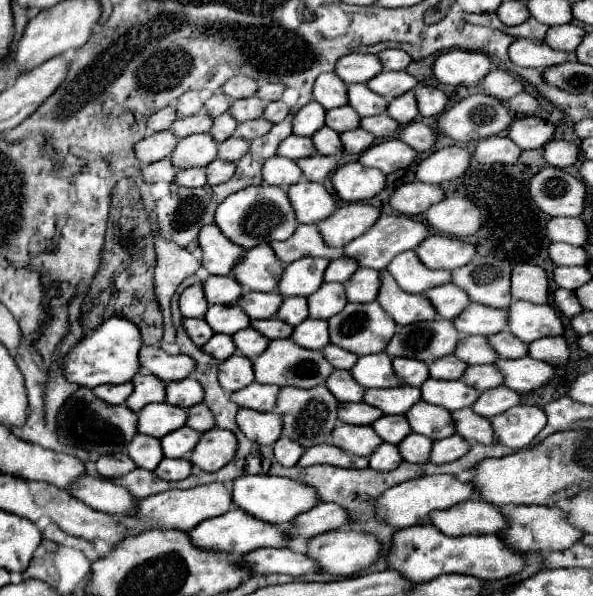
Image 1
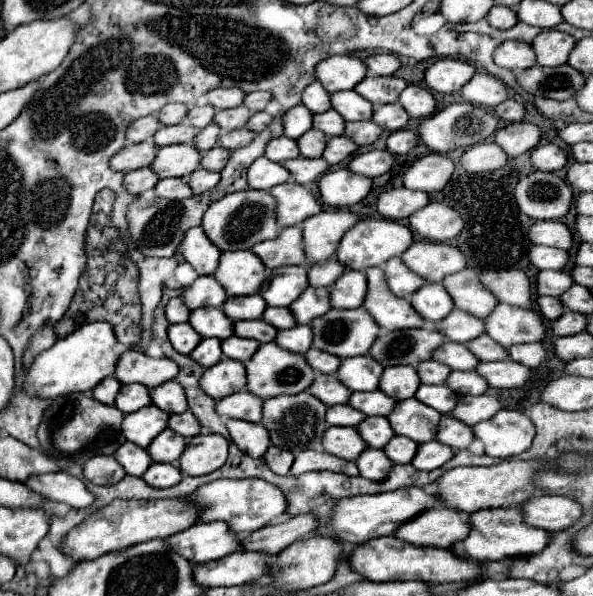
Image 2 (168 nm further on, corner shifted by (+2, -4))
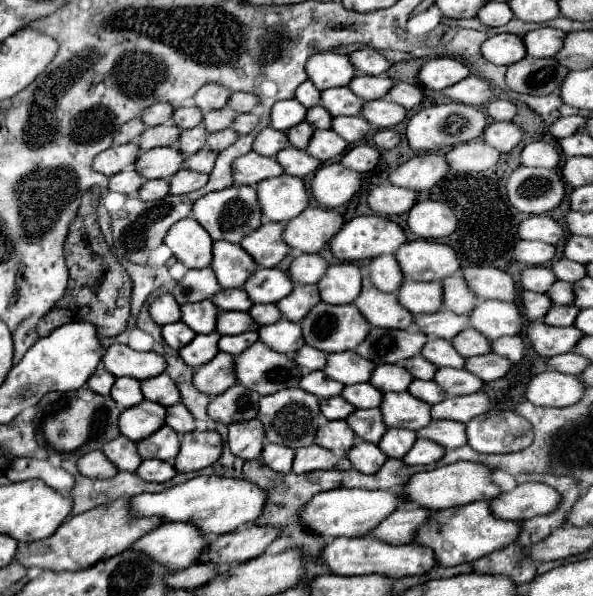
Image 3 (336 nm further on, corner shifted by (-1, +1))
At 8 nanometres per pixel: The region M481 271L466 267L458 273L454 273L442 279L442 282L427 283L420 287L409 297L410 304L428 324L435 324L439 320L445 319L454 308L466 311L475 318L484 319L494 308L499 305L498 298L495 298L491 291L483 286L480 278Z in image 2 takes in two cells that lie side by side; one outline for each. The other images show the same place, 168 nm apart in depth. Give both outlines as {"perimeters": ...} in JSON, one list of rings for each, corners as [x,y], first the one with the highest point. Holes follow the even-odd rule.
{"perimeters":[[[[466,267],[442,279],[442,285],[450,294],[455,308],[466,311],[475,318],[484,319],[494,308],[499,305],[491,291],[483,286],[480,278],[481,271]]],[[[442,282],[427,283],[409,297],[410,304],[428,324],[445,319],[455,308]]]]}

